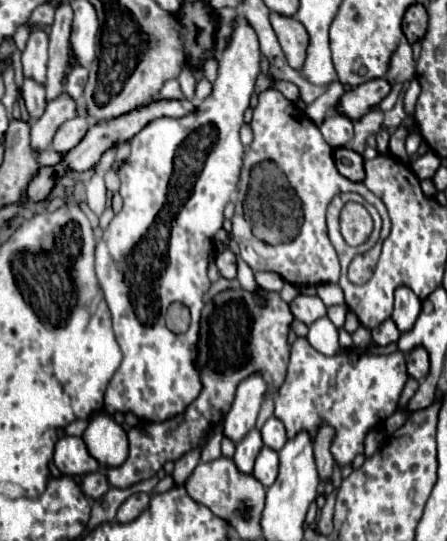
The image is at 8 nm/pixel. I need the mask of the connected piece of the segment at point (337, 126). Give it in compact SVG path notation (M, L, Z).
M329 114L321 124L321 134L327 140L327 144L333 148L349 146L353 138L353 124L343 114Z

